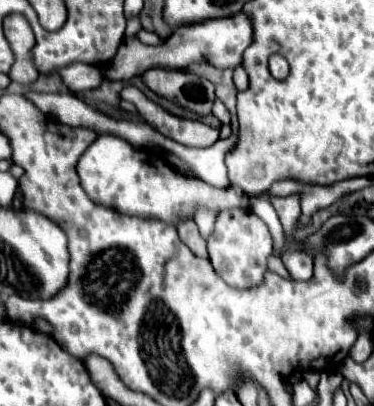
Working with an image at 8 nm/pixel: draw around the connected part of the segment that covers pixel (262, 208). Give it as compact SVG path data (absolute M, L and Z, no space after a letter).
M252 195L252 197L250 197L250 209L268 225L268 229L270 229L270 233L272 233L272 237L274 237L274 247L280 249L282 243L284 243L282 223L280 223L280 219L278 219L278 215L276 215L276 209L274 209L270 197L266 197L266 195L254 197L254 195Z

